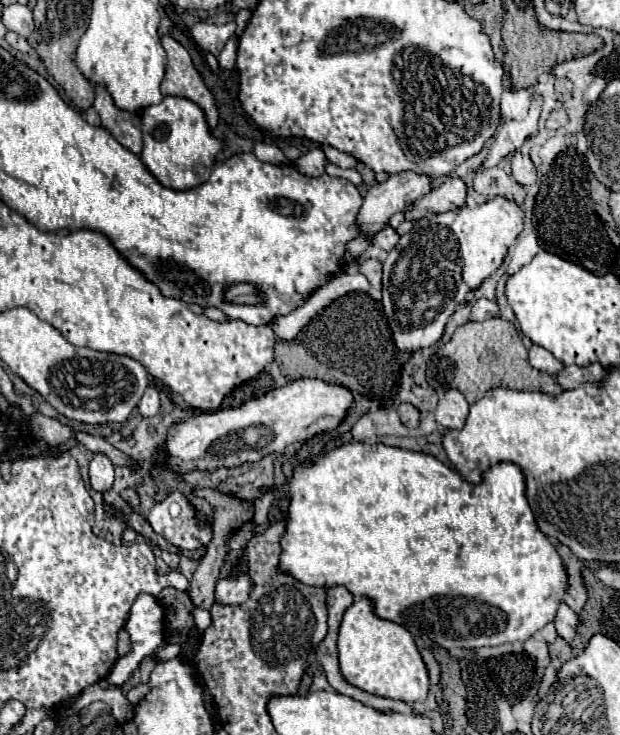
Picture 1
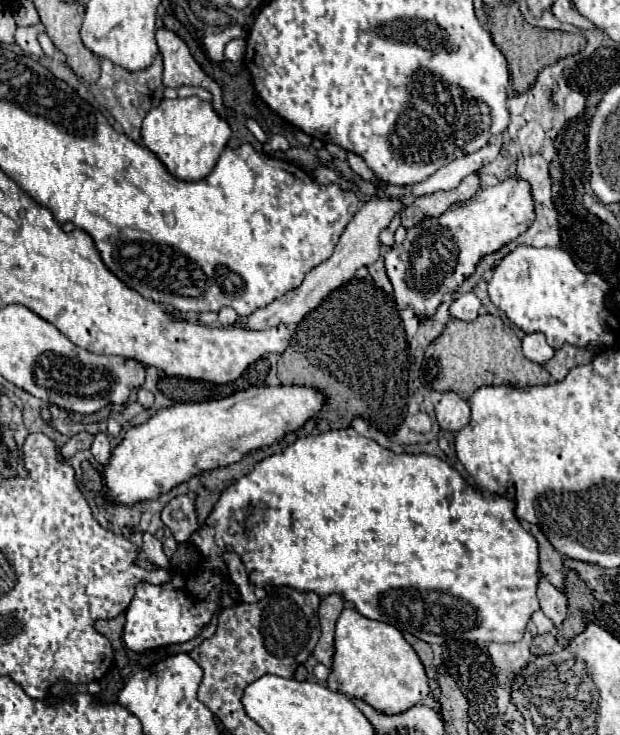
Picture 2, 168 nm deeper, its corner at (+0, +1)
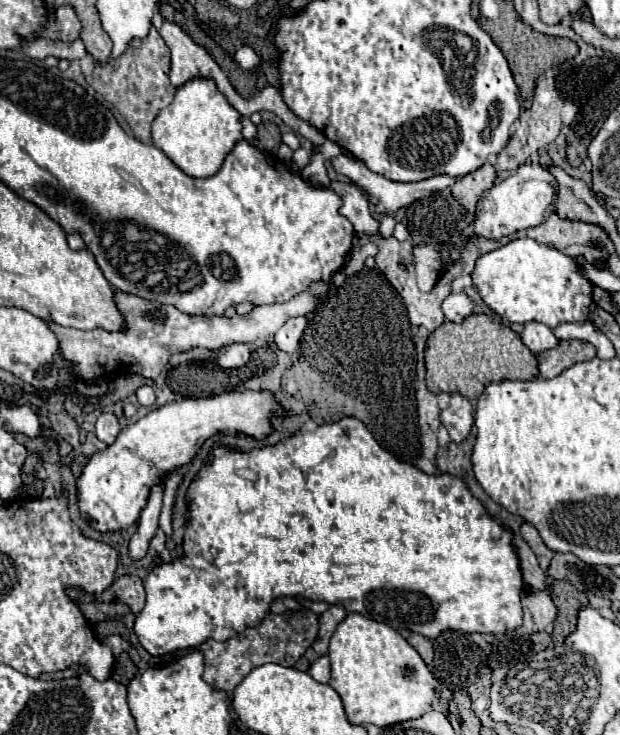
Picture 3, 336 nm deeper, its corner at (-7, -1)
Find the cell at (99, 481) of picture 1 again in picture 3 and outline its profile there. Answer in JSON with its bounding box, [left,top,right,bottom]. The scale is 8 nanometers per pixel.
[96,414,120,446]

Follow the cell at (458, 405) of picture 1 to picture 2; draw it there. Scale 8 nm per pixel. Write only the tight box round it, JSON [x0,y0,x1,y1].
[435,392,471,432]

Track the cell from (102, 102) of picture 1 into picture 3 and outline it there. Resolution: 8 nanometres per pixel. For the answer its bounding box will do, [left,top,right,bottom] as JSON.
[88,28,176,144]

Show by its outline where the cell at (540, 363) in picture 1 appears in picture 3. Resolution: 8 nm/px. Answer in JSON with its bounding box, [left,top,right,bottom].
[522,322,558,354]

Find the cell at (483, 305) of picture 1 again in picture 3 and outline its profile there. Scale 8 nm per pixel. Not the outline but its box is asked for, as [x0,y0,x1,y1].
[442,292,476,322]

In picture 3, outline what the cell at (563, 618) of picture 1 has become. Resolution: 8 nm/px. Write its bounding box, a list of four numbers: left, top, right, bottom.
[514,534,548,590]

